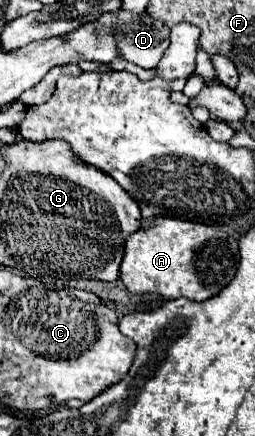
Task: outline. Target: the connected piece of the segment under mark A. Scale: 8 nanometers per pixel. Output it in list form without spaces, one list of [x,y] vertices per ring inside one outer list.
[[[164,218],[160,224],[140,228],[126,240],[120,280],[134,294],[160,294],[164,300],[188,298],[204,302],[216,296],[236,274],[238,242],[224,230],[208,224]]]

